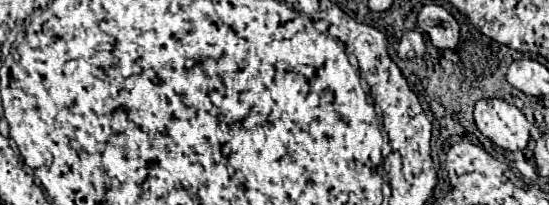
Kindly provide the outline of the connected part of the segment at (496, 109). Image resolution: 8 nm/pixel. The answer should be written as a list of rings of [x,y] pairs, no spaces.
[[[480,99],[474,107],[474,121],[480,133],[502,149],[518,151],[528,145],[530,125],[516,105],[502,99]]]

